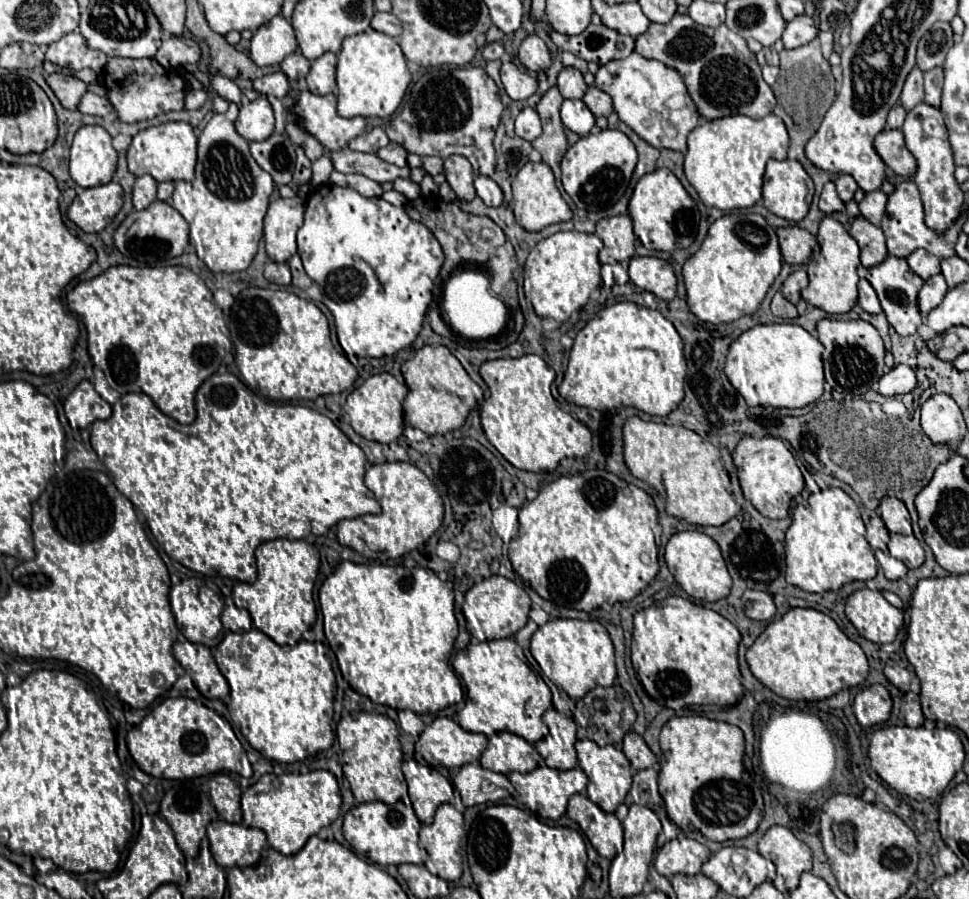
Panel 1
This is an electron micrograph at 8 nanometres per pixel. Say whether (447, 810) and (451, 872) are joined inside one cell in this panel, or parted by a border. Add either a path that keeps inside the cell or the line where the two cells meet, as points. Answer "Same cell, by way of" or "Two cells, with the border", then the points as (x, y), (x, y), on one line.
Same cell, by way of (443, 822), (455, 844), (446, 861)

